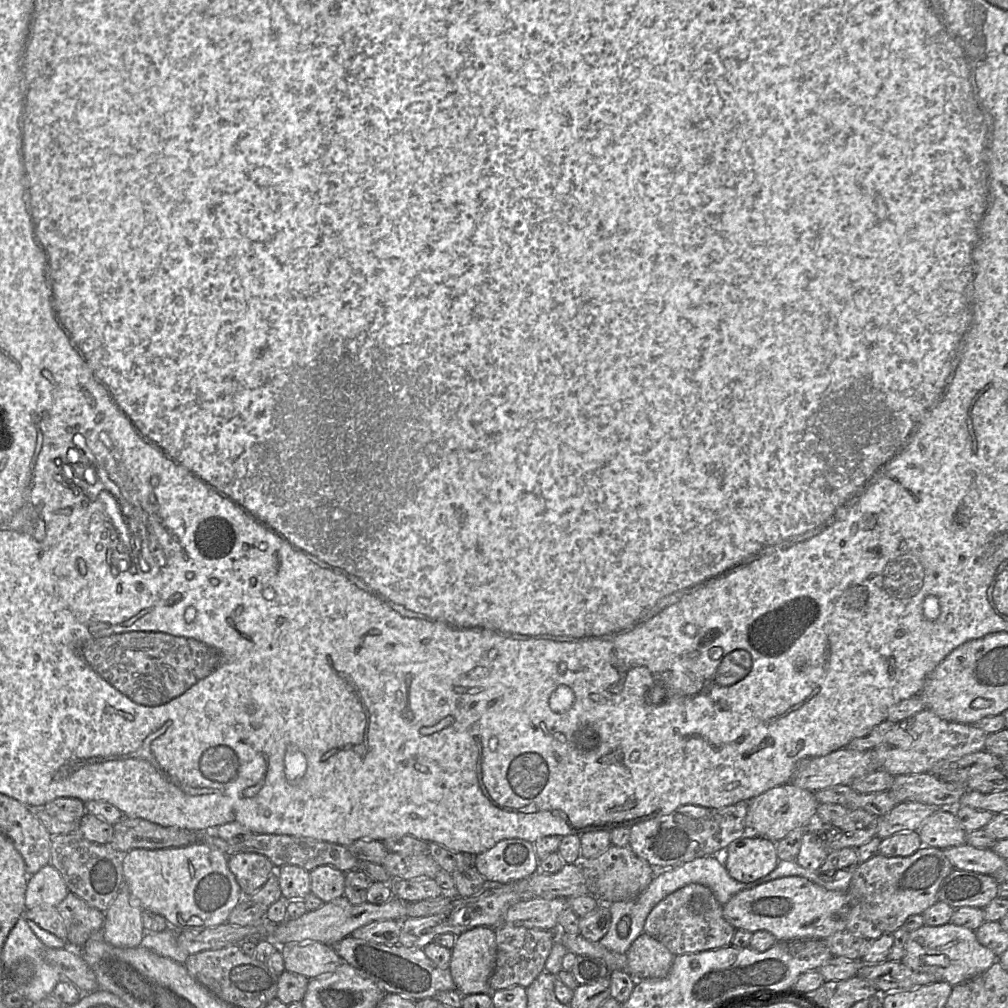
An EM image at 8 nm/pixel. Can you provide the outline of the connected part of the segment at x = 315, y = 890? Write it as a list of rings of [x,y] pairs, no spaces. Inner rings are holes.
[[[320,865],[309,871],[311,893],[324,903],[344,894],[346,873],[330,865]]]

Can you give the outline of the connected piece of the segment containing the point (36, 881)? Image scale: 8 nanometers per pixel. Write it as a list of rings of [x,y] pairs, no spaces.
[[[49,863],[29,877],[25,898],[26,910],[37,906],[57,907],[68,893],[62,876]]]

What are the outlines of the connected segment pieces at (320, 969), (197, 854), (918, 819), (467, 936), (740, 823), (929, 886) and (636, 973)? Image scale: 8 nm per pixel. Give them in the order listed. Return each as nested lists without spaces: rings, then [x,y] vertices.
[[[317,941],[291,942],[277,946],[285,970],[309,979],[334,972],[343,960],[332,946]]]
[[[197,842],[197,843],[193,843],[193,844],[190,844],[188,846],[185,846],[185,847],[163,848],[163,849],[156,849],[156,850],[149,850],[149,849],[142,849],[142,848],[132,849],[132,850],[126,852],[125,855],[122,857],[122,867],[123,867],[124,885],[127,885],[132,897],[138,901],[138,904],[143,909],[143,911],[151,911],[153,913],[156,913],[156,914],[163,916],[168,921],[170,927],[176,929],[177,931],[202,931],[202,930],[209,928],[209,927],[216,927],[216,926],[219,926],[221,924],[224,924],[227,922],[231,911],[237,906],[237,904],[241,901],[241,899],[243,897],[249,897],[249,896],[243,895],[243,893],[239,887],[239,884],[237,883],[237,881],[235,879],[235,876],[229,870],[228,856],[225,853],[223,853],[222,851],[220,851],[220,850],[218,850],[218,849],[216,849],[216,848],[206,844],[206,843]]]
[[[901,802],[878,819],[876,836],[885,839],[899,832],[918,831],[922,823],[934,810],[920,802]]]
[[[478,926],[461,933],[456,937],[451,951],[448,969],[456,990],[463,996],[491,992],[489,991],[489,980],[494,971],[497,951],[494,928]]]
[[[740,801],[722,808],[690,804],[679,806],[669,814],[633,825],[628,846],[659,872],[705,856],[723,857],[731,842],[750,833],[746,826],[748,803]]]
[[[922,846],[906,857],[876,854],[866,862],[859,863],[846,891],[846,931],[867,940],[892,934],[902,927],[908,917],[922,914],[938,901],[940,886],[953,869],[944,851],[931,846]]]
[[[644,932],[633,941],[625,954],[626,971],[635,980],[666,977],[675,958],[661,942]]]

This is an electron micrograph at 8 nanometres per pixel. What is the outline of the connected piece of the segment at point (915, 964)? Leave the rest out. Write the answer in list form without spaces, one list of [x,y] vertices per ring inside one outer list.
[[[951,922],[922,927],[909,933],[901,962],[916,972],[932,974],[937,981],[954,986],[966,982],[989,969],[997,956],[977,940],[975,931]]]

